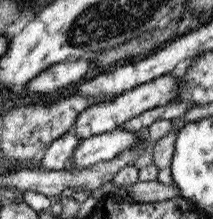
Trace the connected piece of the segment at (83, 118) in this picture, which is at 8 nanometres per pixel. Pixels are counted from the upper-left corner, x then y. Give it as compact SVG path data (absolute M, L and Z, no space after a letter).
M164 75L156 80L141 84L131 90L125 91L119 95L115 95L113 100L109 102L101 102L101 104L93 104L83 110L79 114L77 120L75 120L75 126L73 126L72 132L78 135L78 138L85 140L87 138L104 134L105 132L111 132L112 130L119 129L131 118L135 116L141 116L143 112L151 110L151 108L157 108L157 106L167 106L169 102L173 102L177 96L179 96L180 80L170 75Z

